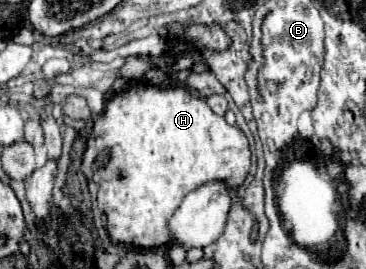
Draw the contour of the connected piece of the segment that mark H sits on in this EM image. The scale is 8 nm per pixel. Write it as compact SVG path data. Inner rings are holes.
M135 81L129 89L107 99L103 111L95 119L91 137L103 137L105 147L111 151L109 163L91 175L91 179L99 185L97 207L107 217L105 229L113 243L139 249L157 249L169 243L171 235L167 229L167 219L175 213L189 191L211 181L225 181L233 191L243 183L251 167L249 143L243 131L229 125L225 119L219 119L207 103L195 93L189 93L187 87L159 89L155 85Z

